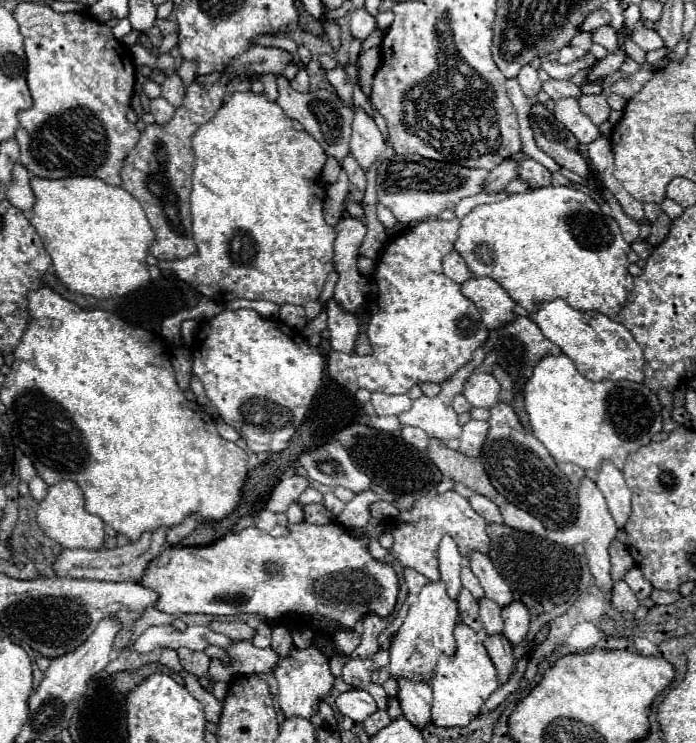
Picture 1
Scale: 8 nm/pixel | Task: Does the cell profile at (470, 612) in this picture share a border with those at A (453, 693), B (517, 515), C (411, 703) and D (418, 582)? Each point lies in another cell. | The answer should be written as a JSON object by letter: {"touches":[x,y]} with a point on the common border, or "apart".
{"A":{"touches":[470,627]},"B":"apart","C":"apart","D":"apart"}

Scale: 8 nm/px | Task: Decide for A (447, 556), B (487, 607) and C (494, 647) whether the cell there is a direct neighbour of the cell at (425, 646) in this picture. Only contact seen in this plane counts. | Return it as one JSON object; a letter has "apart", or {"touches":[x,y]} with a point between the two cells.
{"A":{"touches":[446,589]},"B":"apart","C":"apart"}

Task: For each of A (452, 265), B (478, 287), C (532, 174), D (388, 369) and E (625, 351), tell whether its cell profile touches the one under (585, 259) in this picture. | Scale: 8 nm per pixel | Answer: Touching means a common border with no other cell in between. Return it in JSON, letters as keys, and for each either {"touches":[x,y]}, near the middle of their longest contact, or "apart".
{"A":{"touches":[463,260]},"B":{"touches":[499,284]},"C":{"touches":[541,187]},"D":{"touches":[456,238]},"E":{"touches":[573,307]}}

